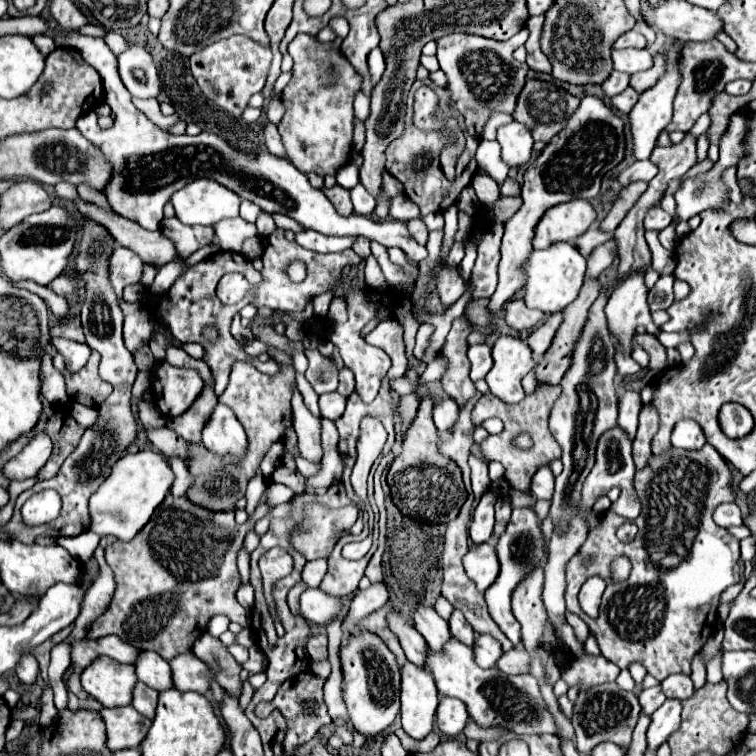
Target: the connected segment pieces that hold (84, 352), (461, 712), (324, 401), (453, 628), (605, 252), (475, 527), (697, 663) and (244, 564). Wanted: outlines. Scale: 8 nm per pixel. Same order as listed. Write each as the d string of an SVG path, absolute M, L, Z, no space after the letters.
M52 338L52 346L66 358L66 370L78 372L90 358L90 346L66 338Z
M442 696L438 710L436 710L438 728L446 736L458 736L462 732L462 728L466 726L466 722L468 722L466 704L462 704L462 700L458 700L458 698Z
M330 392L330 394L322 394L320 396L322 418L338 420L344 414L344 406L346 406L346 400L338 392Z
M454 610L454 612L452 612L448 624L450 624L450 634L452 634L454 638L458 638L458 640L460 640L462 644L466 644L466 646L472 646L472 644L474 644L474 630L472 630L472 626L466 622L466 618L462 616L460 610Z
M610 240L602 246L598 246L590 256L588 256L588 268L586 268L586 278L596 278L608 268L608 260L616 256L616 242Z
M488 490L480 504L476 506L474 518L470 522L470 538L474 544L488 542L492 538L492 528L494 528L494 504L498 500L498 494L494 490Z
M696 656L692 660L692 674L690 674L690 678L692 678L692 682L694 682L696 688L702 688L704 682L706 682L706 666L702 664L700 656Z
M244 546L238 553L237 565L240 570L240 580L242 584L246 584L250 577L250 558Z

